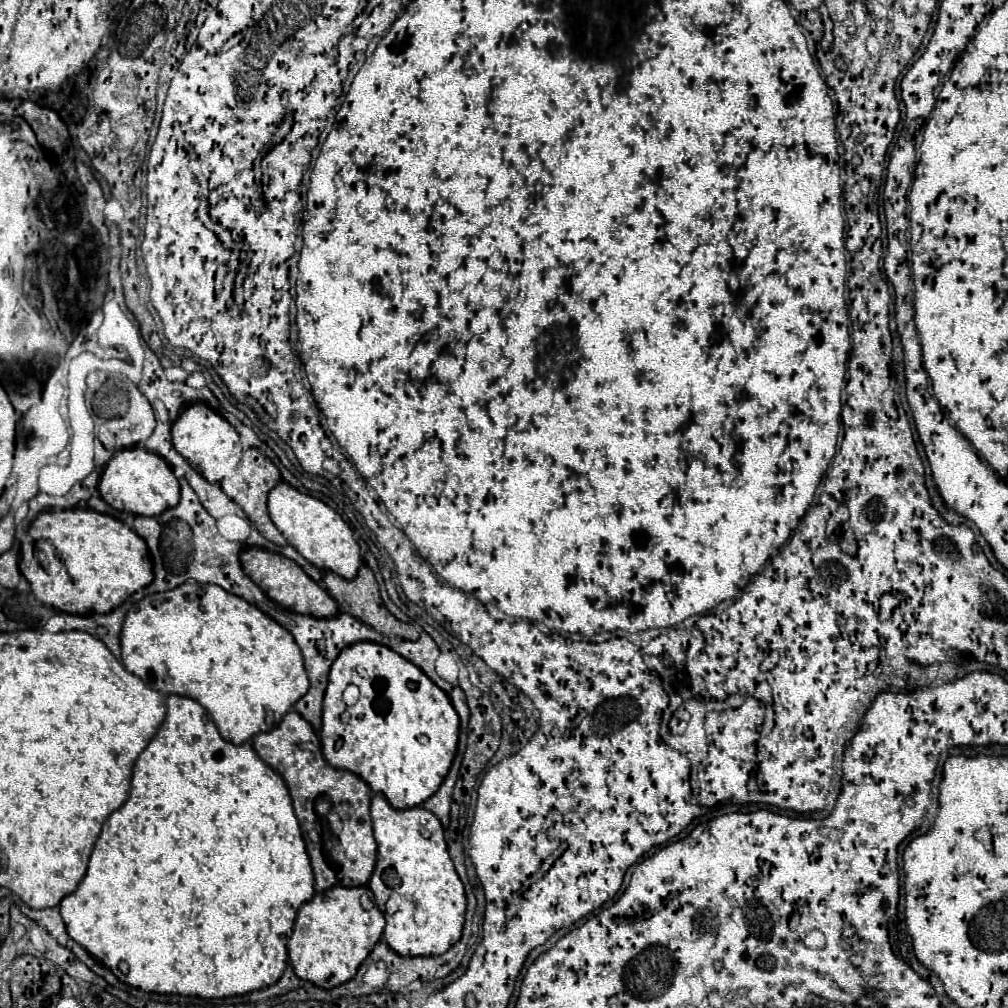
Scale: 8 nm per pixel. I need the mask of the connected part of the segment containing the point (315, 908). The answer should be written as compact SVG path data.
M333 886L317 892L313 900L303 904L295 918L293 934L287 940L287 954L295 974L319 988L335 988L357 974L357 968L381 940L385 918L373 904L367 886Z

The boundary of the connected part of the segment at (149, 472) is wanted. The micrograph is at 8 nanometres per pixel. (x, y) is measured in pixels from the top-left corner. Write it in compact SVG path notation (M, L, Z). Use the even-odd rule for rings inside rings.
M121 450L107 462L99 480L99 492L101 498L115 510L125 510L139 516L159 516L167 508L179 504L179 481L171 466L167 466L159 454L145 450Z

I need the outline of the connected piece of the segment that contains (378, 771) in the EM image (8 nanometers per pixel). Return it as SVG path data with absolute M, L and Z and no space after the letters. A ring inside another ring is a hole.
M355 642L339 652L331 670L325 692L321 746L327 762L335 768L349 770L361 776L375 794L385 796L393 808L421 806L433 796L445 780L459 740L459 716L449 696L437 688L413 662L399 656L391 648L377 642ZM357 684L361 698L355 706L345 706L341 700L343 688Z

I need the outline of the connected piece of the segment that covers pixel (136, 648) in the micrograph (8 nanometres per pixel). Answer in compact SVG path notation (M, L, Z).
M181 584L175 590L141 600L125 616L121 660L123 666L149 684L149 688L165 696L181 694L197 700L213 716L221 736L233 744L249 742L259 732L271 730L271 712L273 722L279 724L293 704L309 690L309 676L293 634L253 604L215 584Z

